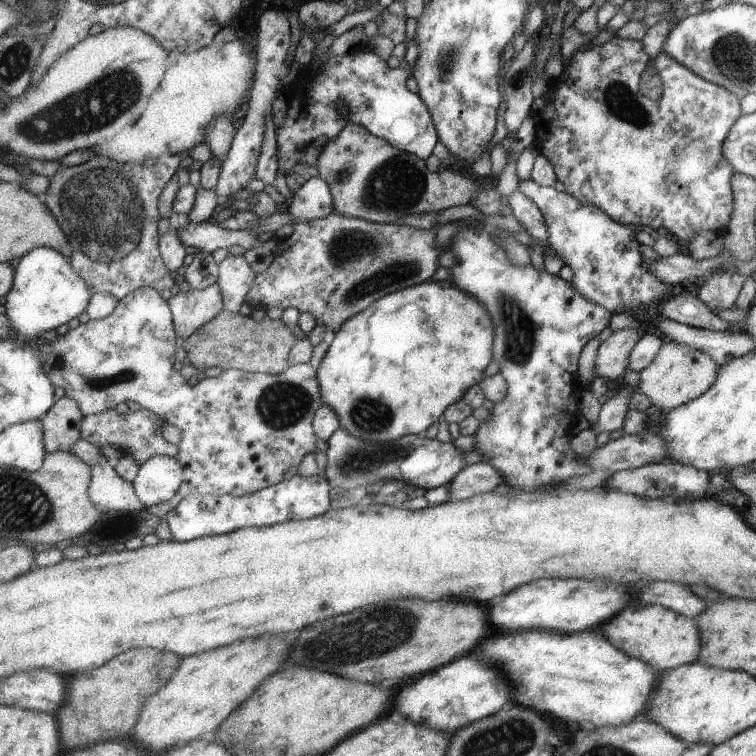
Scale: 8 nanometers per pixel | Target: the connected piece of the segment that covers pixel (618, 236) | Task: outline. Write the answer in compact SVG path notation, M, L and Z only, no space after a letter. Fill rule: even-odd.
M532 179L520 180L517 190L531 198L543 212L549 234L546 245L550 246L565 264L572 268L574 276L571 282L575 289L588 300L603 306L612 314L625 312L626 309L644 309L645 312L646 310L654 312L660 300L664 298L664 294L670 292L670 286L666 286L664 281L657 279L647 268L642 254L638 252L638 242L634 240L632 230L626 228L626 225L617 223L598 207L582 204L566 191L558 192L554 187L542 186Z

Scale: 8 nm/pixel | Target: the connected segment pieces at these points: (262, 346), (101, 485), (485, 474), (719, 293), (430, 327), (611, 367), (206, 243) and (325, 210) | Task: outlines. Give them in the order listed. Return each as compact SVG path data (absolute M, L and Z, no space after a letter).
M222 310L185 338L181 356L187 356L189 364L200 372L219 366L223 371L238 369L247 373L277 375L293 365L290 362L290 352L297 341L281 319L266 317L261 322L256 322L249 315L232 315L231 312Z
M80 438L68 451L89 464L91 482L88 494L100 512L132 512L144 508L135 494L134 485L115 471L114 462L107 459L95 444Z
M481 461L456 474L447 487L451 490L450 500L457 501L480 493L490 493L496 486L504 485L504 482L500 471Z
M726 269L700 283L699 299L711 308L734 308L748 276Z
M449 279L424 281L374 301L334 332L318 370L322 401L337 412L339 423L361 441L383 443L404 435L423 435L466 391L479 384L492 360L495 325L487 307Z
M626 327L615 330L598 347L595 367L598 377L608 380L622 378L629 365L629 356L643 331Z
M210 219L198 224L189 223L176 232L190 252L212 253L218 248L230 248L233 244L243 246L247 250L253 248L257 241L257 236L246 229L223 229L216 221L212 222Z
M312 177L292 193L287 206L294 219L309 221L334 212L334 198L324 179Z

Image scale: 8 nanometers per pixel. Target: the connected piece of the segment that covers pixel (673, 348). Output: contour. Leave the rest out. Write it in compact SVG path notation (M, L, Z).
M666 339L656 358L639 372L639 390L637 392L645 394L651 400L652 405L669 412L706 393L718 377L719 368L720 365L715 359L704 351Z

